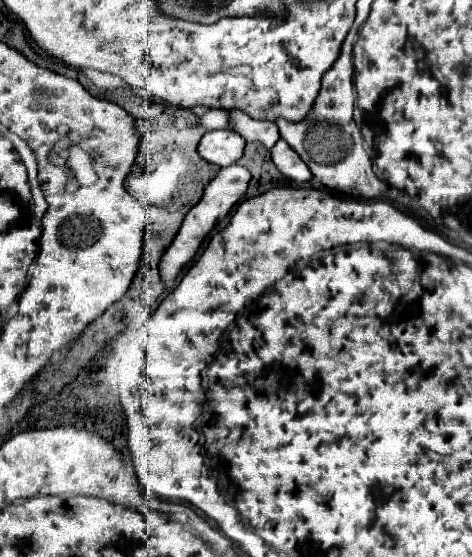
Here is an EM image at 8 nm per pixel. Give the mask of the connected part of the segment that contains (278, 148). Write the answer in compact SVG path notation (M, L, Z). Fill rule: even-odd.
M279 140L271 148L271 160L273 160L273 164L279 168L279 172L283 176L287 176L287 178L291 178L295 182L307 182L311 178L311 172L305 166L305 162L301 162L297 152L285 140Z

